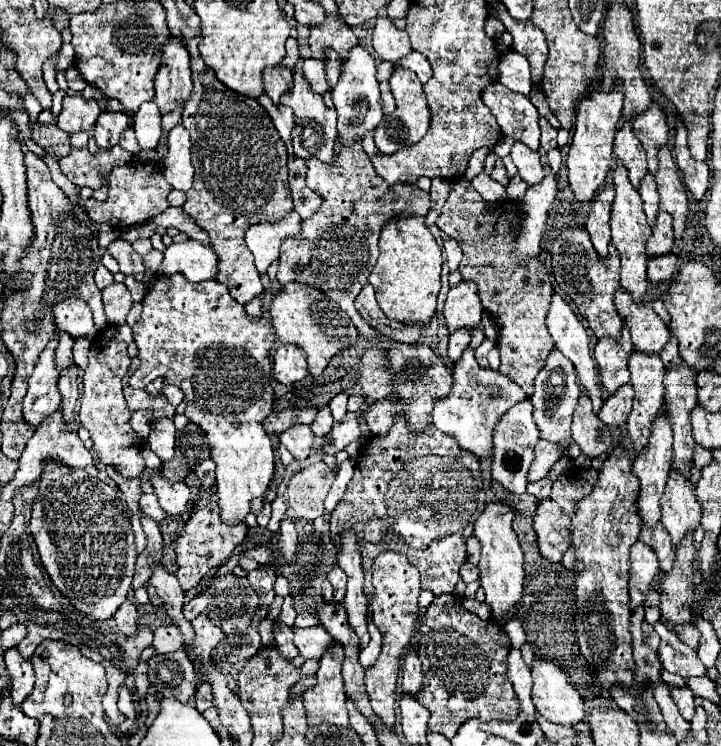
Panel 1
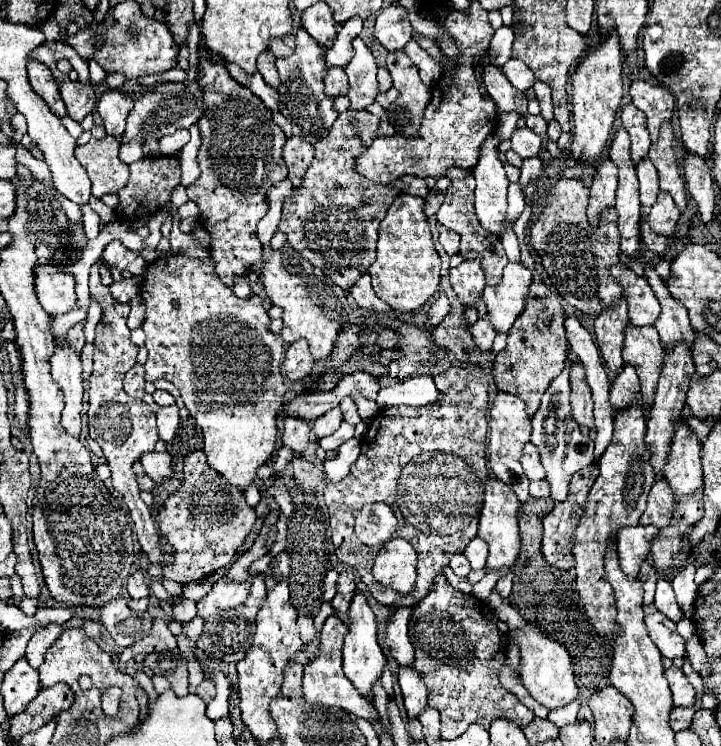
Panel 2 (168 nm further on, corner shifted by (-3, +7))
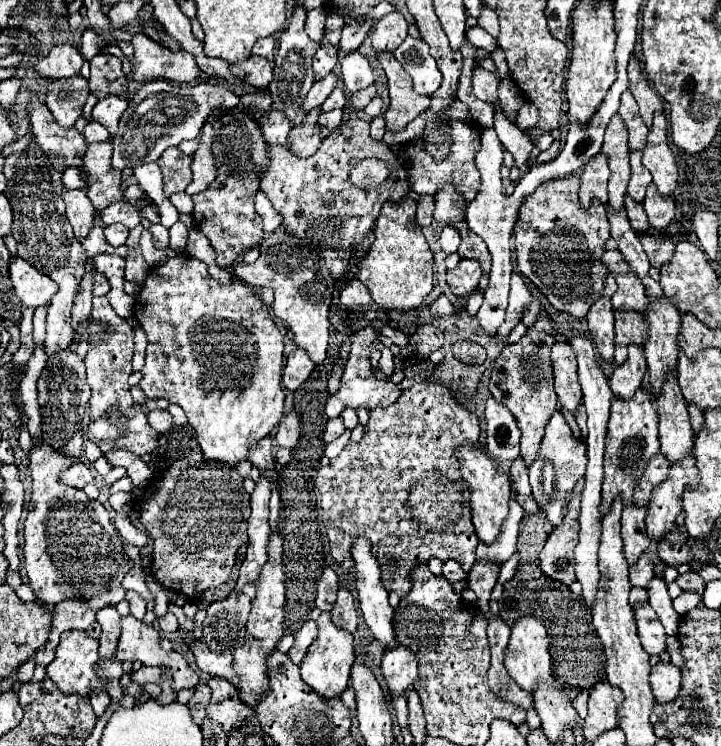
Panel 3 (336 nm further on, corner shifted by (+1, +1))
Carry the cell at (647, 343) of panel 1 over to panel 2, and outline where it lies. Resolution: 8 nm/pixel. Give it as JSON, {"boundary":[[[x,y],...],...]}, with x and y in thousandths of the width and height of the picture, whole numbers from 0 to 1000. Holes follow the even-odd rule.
{"boundary":[[[857,353],[849,358],[849,371],[852,377],[863,385],[865,401],[871,406],[871,422],[874,433],[882,438],[896,438],[907,436],[910,428],[915,425],[915,406],[902,387],[899,377],[893,371],[885,371],[877,361],[871,361],[868,353]]]}

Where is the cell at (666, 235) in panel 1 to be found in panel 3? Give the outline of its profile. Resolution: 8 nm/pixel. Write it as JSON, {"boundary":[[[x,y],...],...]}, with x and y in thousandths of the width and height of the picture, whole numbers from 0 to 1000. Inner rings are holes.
{"boundary":[[[907,245],[899,248],[896,267],[890,269],[890,275],[896,280],[902,304],[913,310],[926,304],[926,299],[935,294],[935,267],[929,261],[918,261]]]}

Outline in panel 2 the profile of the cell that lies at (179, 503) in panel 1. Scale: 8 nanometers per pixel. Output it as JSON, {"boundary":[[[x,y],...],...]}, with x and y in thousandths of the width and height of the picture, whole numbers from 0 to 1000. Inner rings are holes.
{"boundary":[[[211,605],[211,607],[202,607],[202,610],[197,610],[197,618],[194,618],[197,623],[200,623],[200,629],[202,629],[202,637],[211,642],[211,645],[216,645],[216,647],[227,647],[230,642],[236,642],[239,639],[239,631],[236,631],[236,621],[239,621],[239,613],[236,613],[236,607],[216,607],[216,605]]]}

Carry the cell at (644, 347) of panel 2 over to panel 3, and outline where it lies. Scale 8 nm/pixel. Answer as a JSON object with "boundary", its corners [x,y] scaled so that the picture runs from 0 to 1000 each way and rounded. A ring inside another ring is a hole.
{"boundary":[[[852,414],[854,425],[854,462],[871,465],[874,460],[893,462],[899,446],[896,446],[896,430],[877,414]]]}

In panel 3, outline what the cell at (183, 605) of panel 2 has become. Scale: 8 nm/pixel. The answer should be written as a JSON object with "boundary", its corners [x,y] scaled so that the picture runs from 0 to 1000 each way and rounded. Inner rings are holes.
{"boundary":[[[230,822],[227,827],[222,827],[219,830],[219,840],[227,846],[227,849],[241,849],[241,846],[247,846],[247,830],[239,824],[239,822]]]}

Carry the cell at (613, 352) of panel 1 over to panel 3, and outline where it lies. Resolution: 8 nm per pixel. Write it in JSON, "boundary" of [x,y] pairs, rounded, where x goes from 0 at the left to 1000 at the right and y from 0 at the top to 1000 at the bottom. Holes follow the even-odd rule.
{"boundary":[[[843,369],[835,398],[818,412],[813,422],[818,449],[838,484],[852,481],[852,414],[846,406],[852,387],[854,387],[854,377],[849,369]]]}

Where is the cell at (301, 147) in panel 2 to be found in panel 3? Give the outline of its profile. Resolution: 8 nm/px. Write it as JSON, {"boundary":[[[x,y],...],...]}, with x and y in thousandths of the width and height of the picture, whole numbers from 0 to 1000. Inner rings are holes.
{"boundary":[[[436,143],[416,168],[411,168],[402,176],[402,202],[413,210],[427,210],[436,202],[441,202],[447,184],[444,184],[444,168],[441,168],[441,154],[447,143]]]}

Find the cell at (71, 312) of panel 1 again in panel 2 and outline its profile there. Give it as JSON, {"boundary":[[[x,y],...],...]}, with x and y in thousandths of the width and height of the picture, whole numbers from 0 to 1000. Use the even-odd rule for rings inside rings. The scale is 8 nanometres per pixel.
{"boundary":[[[53,355],[47,366],[50,395],[64,420],[78,425],[100,414],[108,414],[108,401],[103,390],[105,377],[97,366],[89,366],[75,355]]]}

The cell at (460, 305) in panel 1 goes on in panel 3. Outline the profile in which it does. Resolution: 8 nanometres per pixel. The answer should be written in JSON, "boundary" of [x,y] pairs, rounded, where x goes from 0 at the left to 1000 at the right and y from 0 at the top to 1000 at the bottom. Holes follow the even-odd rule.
{"boundary":[[[638,347],[638,353],[621,363],[619,374],[632,398],[644,398],[663,385],[669,361],[660,347]]]}

